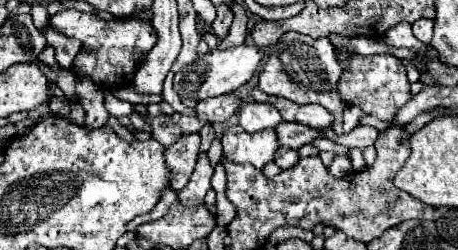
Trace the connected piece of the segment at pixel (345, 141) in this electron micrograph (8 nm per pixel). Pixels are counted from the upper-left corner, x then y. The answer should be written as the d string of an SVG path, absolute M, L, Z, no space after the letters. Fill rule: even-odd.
M357 126L351 132L337 135L332 129L318 129L324 137L332 139L332 141L344 145L348 148L360 148L365 149L375 143L379 131L371 126Z

